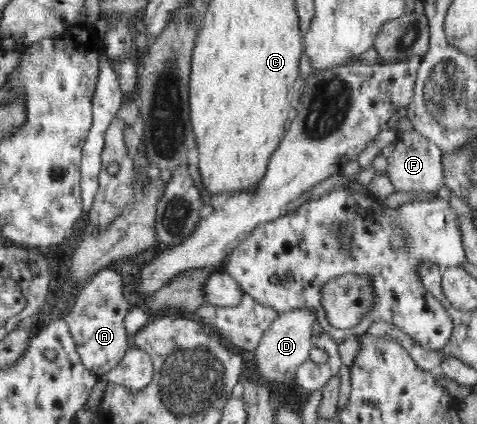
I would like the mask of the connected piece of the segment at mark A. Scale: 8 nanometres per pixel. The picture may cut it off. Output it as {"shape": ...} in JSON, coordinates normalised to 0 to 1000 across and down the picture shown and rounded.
{"shape":[[[231,630],[199,646],[164,686],[164,700],[138,752],[159,809],[161,833],[178,868],[191,880],[203,887],[222,884],[266,835],[273,814],[260,755],[273,733],[275,717],[262,705],[262,670],[252,646]]]}

